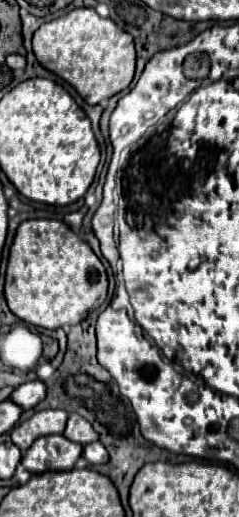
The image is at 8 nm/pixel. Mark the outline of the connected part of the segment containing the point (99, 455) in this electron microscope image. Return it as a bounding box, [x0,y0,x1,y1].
[83,442,109,464]

